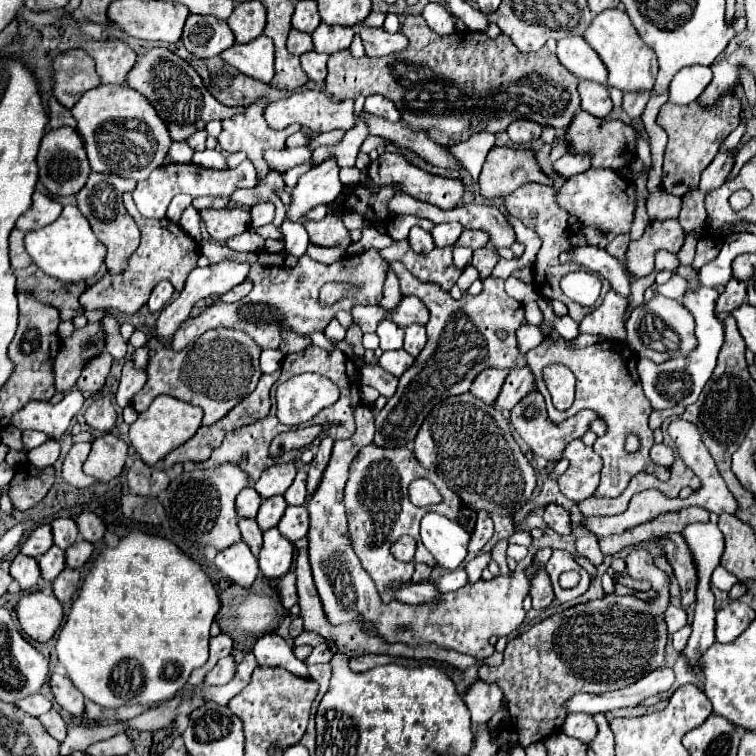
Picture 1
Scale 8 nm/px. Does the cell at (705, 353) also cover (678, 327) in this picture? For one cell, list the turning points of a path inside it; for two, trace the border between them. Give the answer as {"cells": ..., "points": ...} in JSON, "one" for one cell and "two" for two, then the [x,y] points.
{"cells":"two","points":[[639,358],[647,358],[648,360],[651,360],[655,363],[664,363],[673,357],[689,356],[698,347],[695,329]]}

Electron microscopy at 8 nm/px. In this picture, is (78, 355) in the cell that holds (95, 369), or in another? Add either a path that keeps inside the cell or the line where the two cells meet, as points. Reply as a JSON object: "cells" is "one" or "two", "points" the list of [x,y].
{"cells":"two","points":[[74,388],[76,380],[80,376],[82,368],[88,363],[88,360],[94,359],[94,356],[105,351]]}

